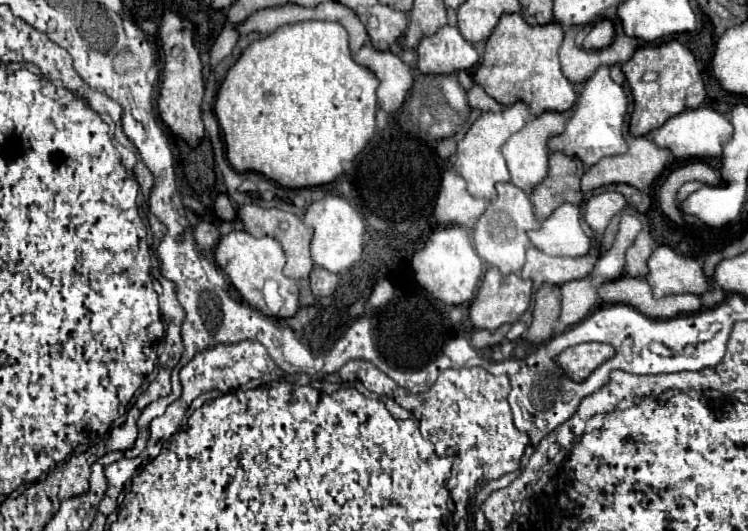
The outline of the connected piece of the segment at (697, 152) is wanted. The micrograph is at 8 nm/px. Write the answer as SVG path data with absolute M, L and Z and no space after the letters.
M703 104L696 110L686 110L674 118L670 118L662 128L652 132L652 140L660 148L668 148L676 158L718 158L722 156L722 146L732 136L732 124L722 114L712 110L709 105Z

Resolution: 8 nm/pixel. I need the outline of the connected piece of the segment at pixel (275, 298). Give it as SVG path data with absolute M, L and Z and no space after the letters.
M234 230L222 236L216 246L216 264L228 274L230 282L242 294L242 298L252 308L258 308L266 316L292 318L298 310L300 286L296 280L290 280L288 276L282 274L284 262L286 262L286 256L282 252L282 246L272 236L254 238L246 230Z

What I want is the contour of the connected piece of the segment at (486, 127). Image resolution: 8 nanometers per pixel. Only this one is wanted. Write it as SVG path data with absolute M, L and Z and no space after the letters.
M516 102L512 106L506 106L502 112L484 112L466 132L466 136L458 142L456 150L456 162L454 168L456 172L466 180L468 192L478 198L486 200L496 200L496 184L498 182L510 182L510 174L506 168L506 162L500 154L500 148L504 142L518 130L524 128L528 120L528 106L524 102Z

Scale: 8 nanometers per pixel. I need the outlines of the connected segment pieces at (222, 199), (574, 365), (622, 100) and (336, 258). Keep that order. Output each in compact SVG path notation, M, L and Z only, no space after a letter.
M220 194L214 202L214 212L220 220L224 222L234 222L236 220L236 208L232 204L232 200L228 198L228 194Z
M586 342L564 350L556 358L556 364L566 372L566 376L570 376L570 380L582 382L590 376L590 372L594 372L602 362L610 360L614 354L616 350L610 344Z
M600 66L584 82L584 90L576 102L572 118L566 124L566 130L560 136L554 136L548 140L550 152L566 152L566 156L578 156L578 160L582 160L586 168L594 166L604 156L614 156L614 154L626 152L628 144L622 136L626 108L628 108L628 100L626 100L622 86L618 86L610 78L608 66Z
M326 196L318 202L312 202L312 206L308 208L304 216L304 222L314 228L310 250L312 250L312 260L316 262L316 266L322 266L328 272L338 274L338 272L348 270L360 260L362 250L364 250L366 228L360 214L342 196Z

